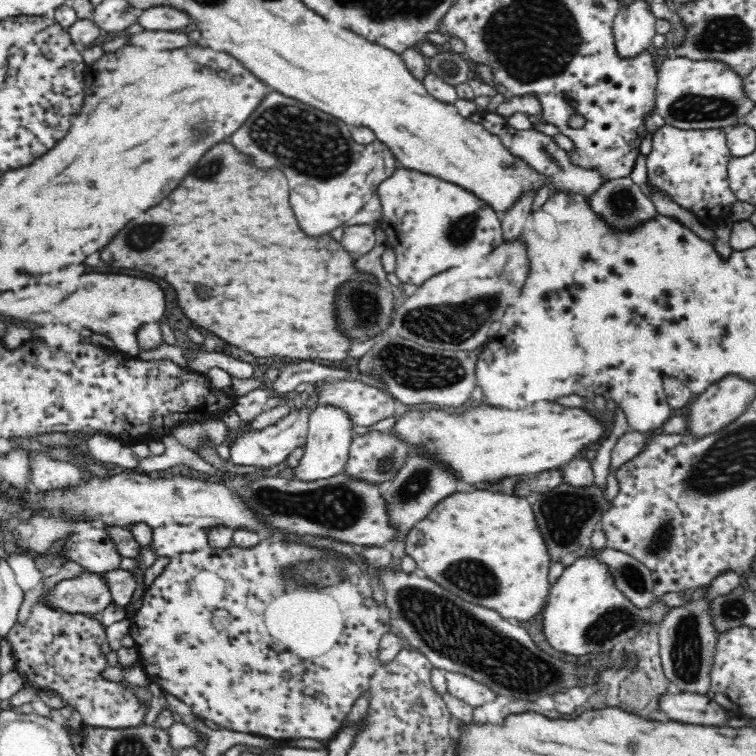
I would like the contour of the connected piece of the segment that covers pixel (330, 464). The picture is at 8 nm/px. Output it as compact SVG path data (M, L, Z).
M318 405L310 412L306 445L304 454L298 465L292 468L295 480L301 482L316 482L342 473L346 465L350 444L353 440L352 428L348 413L336 407Z

